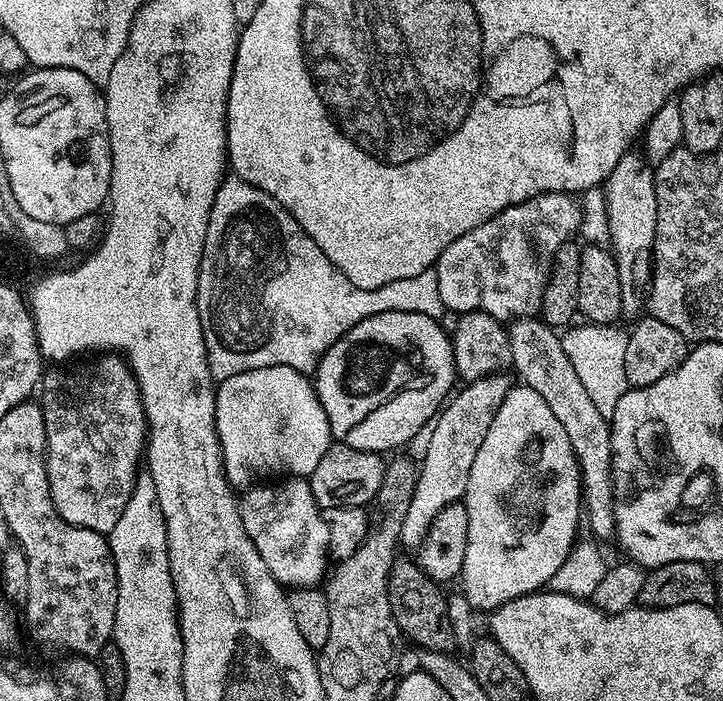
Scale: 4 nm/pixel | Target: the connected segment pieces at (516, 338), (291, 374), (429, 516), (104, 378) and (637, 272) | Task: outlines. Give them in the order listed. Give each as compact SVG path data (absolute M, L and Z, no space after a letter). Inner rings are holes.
M517 318L507 325L510 346L512 347L511 367L520 375L519 383L535 390L554 413L570 439L580 466L582 485L582 508L586 513L586 528L597 541L611 541L616 535L614 502L616 489L612 486L612 447L610 446L611 425L609 419L600 414L592 404L572 362L563 351L559 333L544 323L543 319Z
M290 366L247 368L242 374L219 381L216 390L216 429L224 463L224 477L236 490L247 490L269 478L307 478L314 466L322 462L322 454L332 447L332 431L316 397L313 381Z
M497 374L465 383L464 389L460 393L457 391L441 407L427 433L428 445L424 448L424 461L421 459L418 464L420 477L414 486L414 498L410 498L410 510L406 510L406 518L402 518L401 545L421 544L434 518L438 518L446 506L463 501L466 482L470 478L470 466L474 466L478 446L482 446L486 430L490 430L490 422L494 422L498 406L502 406L506 394L514 387L513 381L508 381L506 377Z
M100 354L93 360L96 360L93 364L80 364L70 369L65 376L60 372L49 376L47 373L42 380L38 403L46 418L50 498L54 498L58 514L74 526L107 534L118 526L126 502L132 500L136 477L141 471L140 462L142 466L146 452L146 421L140 387L127 363L116 354Z
M629 150L610 170L602 185L604 212L608 215L608 236L612 239L610 251L620 271L620 284L629 301L641 299L641 290L647 289L652 279L652 247L656 237L656 178L654 168L639 151Z

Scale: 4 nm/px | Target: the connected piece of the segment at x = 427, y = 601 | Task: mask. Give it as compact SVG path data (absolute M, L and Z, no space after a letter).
M398 558L392 564L388 575L388 597L393 625L397 629L401 628L417 644L417 649L451 653L456 648L456 639L448 621L446 592L440 588L443 587L431 580L415 559Z

